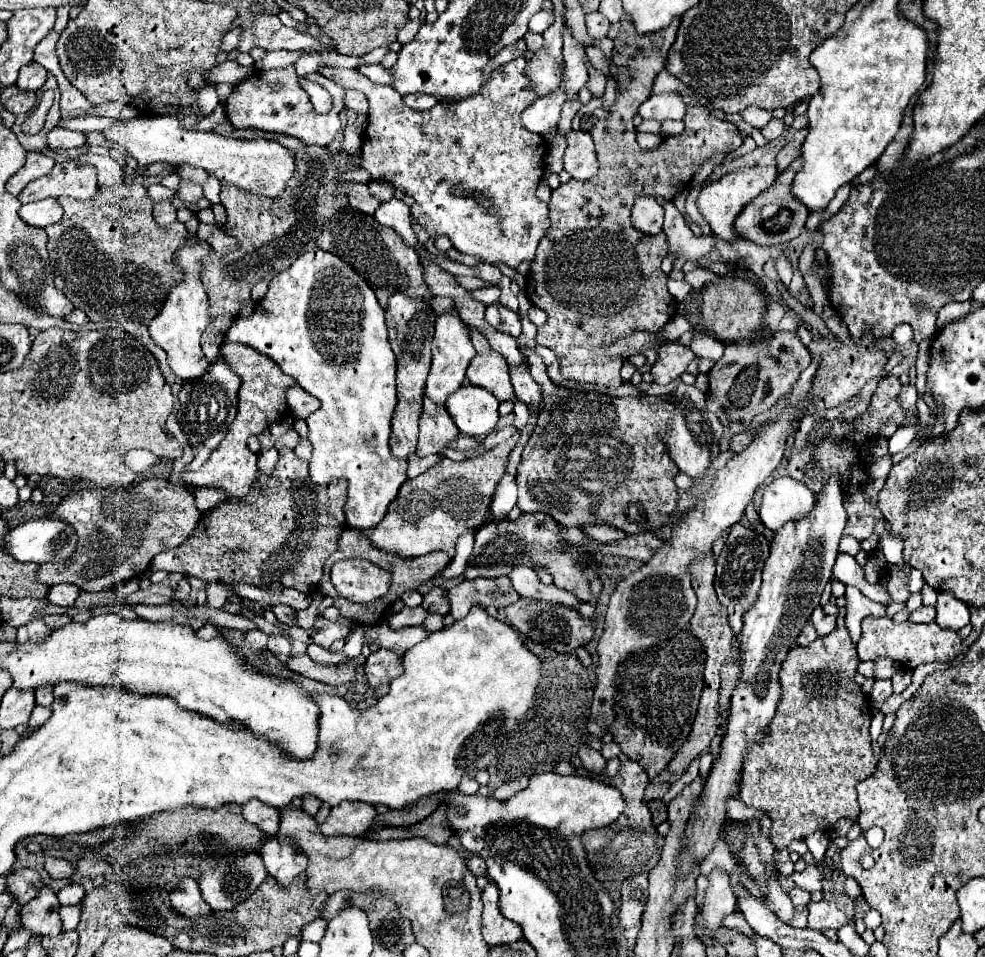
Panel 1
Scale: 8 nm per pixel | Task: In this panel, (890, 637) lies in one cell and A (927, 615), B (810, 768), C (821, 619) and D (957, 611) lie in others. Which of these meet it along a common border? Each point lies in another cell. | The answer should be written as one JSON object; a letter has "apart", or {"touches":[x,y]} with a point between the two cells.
{"A":{"touches":[920,622]},"B":{"touches":[857,653]},"C":"apart","D":{"touches":[944,628]}}

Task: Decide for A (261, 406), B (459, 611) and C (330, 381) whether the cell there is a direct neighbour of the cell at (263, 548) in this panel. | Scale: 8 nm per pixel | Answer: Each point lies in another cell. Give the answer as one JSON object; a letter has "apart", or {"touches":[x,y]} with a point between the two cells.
{"A":{"touches":[248,489]},"B":"apart","C":{"touches":[328,482]}}

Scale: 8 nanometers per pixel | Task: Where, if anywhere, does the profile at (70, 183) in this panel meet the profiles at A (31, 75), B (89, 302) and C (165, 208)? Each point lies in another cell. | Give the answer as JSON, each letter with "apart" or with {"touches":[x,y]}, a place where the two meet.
{"A":"apart","B":{"touches":[76,198]},"C":"apart"}

